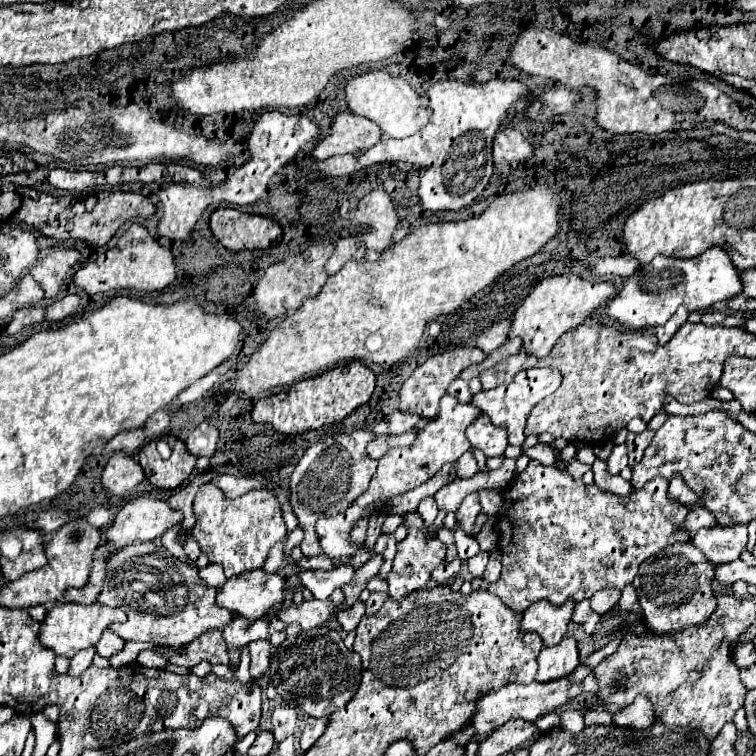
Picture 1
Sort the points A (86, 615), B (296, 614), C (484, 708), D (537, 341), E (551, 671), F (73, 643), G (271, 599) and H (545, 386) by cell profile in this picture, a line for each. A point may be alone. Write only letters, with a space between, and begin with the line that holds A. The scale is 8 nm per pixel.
A F
B
C
D
E
G
H

